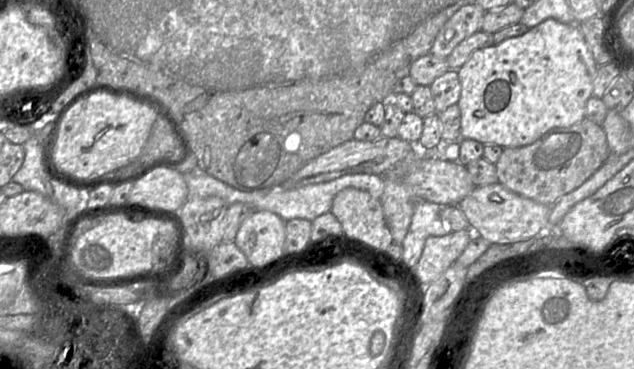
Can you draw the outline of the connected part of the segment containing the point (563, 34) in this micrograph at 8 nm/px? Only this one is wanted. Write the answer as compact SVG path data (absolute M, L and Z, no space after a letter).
M553 18L544 20L521 36L511 37L498 44L476 50L458 69L461 94L457 104L461 111L461 139L473 139L482 144L497 144L502 148L514 148L530 145L553 129L567 128L579 123L585 118L587 100L593 95L593 80L598 67L579 25L577 23L562 23Z

